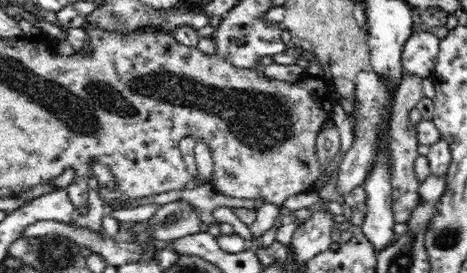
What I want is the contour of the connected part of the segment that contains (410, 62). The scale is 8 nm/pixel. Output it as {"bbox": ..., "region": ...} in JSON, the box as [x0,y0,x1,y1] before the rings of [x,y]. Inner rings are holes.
{"bbox":[401,32,440,78],"region":[[[414,32],[401,53],[401,64],[405,73],[425,78],[432,77],[440,53],[440,40],[432,33]]]}

